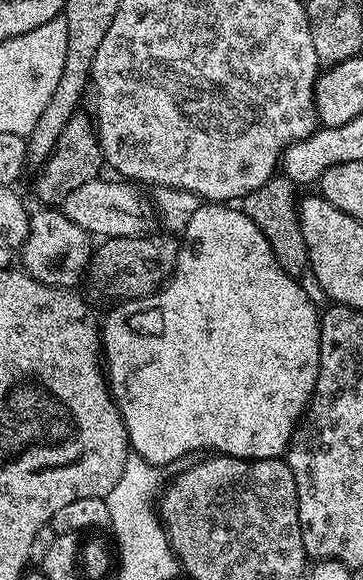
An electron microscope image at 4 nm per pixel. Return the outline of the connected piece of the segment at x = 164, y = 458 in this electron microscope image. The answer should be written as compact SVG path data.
M202 202L201 207L195 209L191 221L187 221L182 235L185 236L180 236L179 239L181 248L177 267L170 275L168 283L143 299L118 302L114 306L117 308L110 313L109 320L100 324L103 370L109 380L109 393L123 417L132 454L159 468L164 468L165 463L173 463L192 451L230 455L236 459L280 459L289 450L293 430L301 422L305 408L309 406L319 377L321 321L318 304L313 303L300 287L298 280L288 275L279 265L279 261L275 261L275 253L271 253L267 237L263 237L259 225L255 225L255 221L251 221L251 217L247 217L240 206Z

